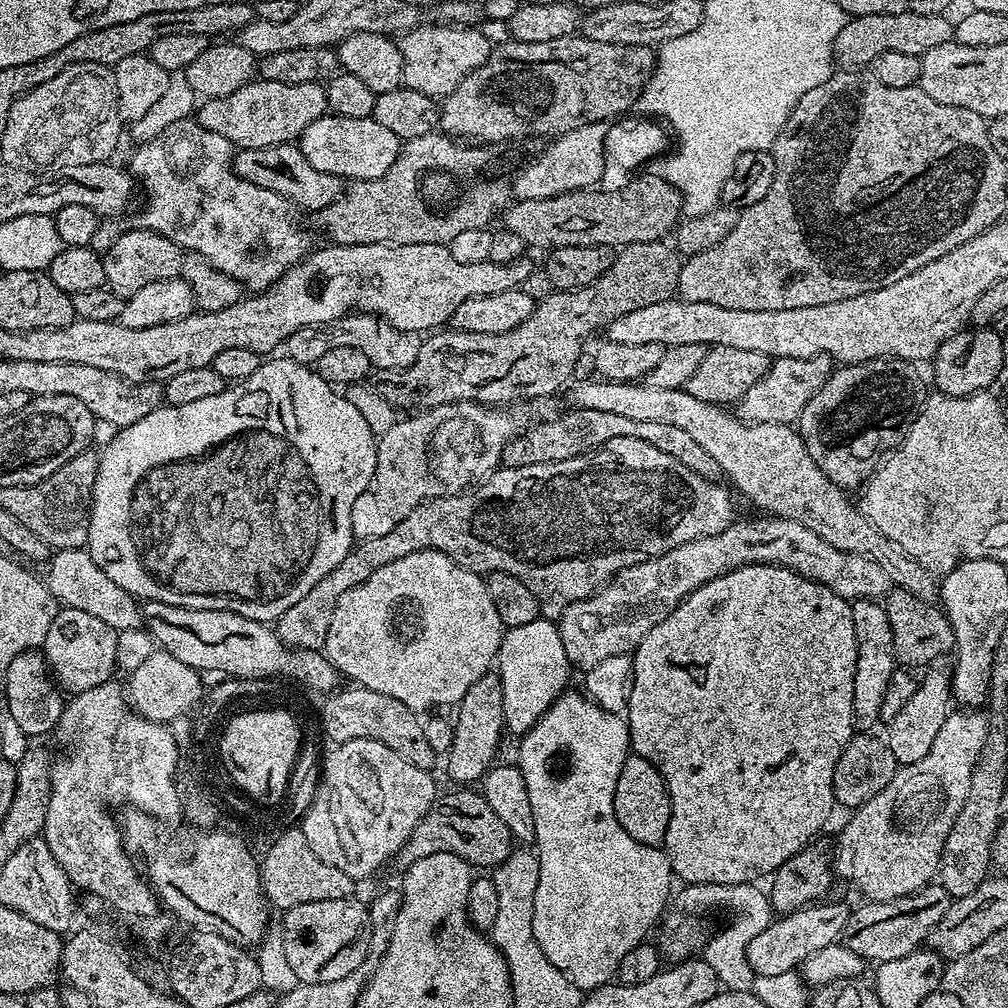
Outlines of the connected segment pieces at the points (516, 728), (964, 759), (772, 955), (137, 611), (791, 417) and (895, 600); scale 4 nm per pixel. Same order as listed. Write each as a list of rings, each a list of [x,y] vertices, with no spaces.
[[[541,618],[505,631],[500,643],[498,675],[502,682],[504,726],[509,733],[513,732],[513,737],[519,738],[530,731],[569,687],[568,672],[570,665],[562,647],[562,634],[553,621]]]
[[[949,711],[946,722],[942,722],[942,730],[938,730],[926,758],[918,758],[918,762],[897,767],[893,780],[880,793],[875,794],[874,798],[870,798],[849,815],[852,817],[840,832],[836,852],[834,848],[834,872],[839,879],[841,876],[842,879],[849,880],[864,895],[865,901],[897,900],[922,890],[937,879],[943,846],[946,845],[946,838],[954,826],[954,820],[966,803],[971,775],[982,751],[986,730],[987,715],[983,711]]]
[[[817,902],[800,908],[789,916],[773,919],[760,934],[751,939],[746,947],[747,961],[755,977],[782,974],[787,977],[799,969],[810,954],[818,954],[826,946],[837,943],[843,937],[844,927],[850,915],[850,908],[844,904]]]
[[[62,548],[51,553],[47,561],[48,573],[42,579],[48,586],[48,594],[55,598],[57,605],[86,610],[94,618],[106,622],[114,631],[134,630],[141,627],[142,608],[136,597],[131,596],[118,582],[113,582],[99,567],[84,548]]]
[[[815,356],[814,358],[775,357],[775,359],[769,363],[768,372],[765,376],[760,378],[746,394],[742,394],[740,400],[736,401],[734,411],[736,415],[739,416],[741,420],[745,420],[747,424],[774,422],[775,424],[795,425],[800,419],[806,402],[810,402],[810,398],[814,398],[814,394],[818,394],[818,390],[831,378],[833,371],[834,361],[830,356]]]
[[[893,587],[892,591],[883,597],[882,603],[886,618],[890,618],[890,630],[894,634],[894,654],[905,669],[927,669],[935,665],[932,664],[935,660],[942,659],[947,652],[949,655],[955,649],[954,630],[952,623],[944,615],[943,607],[897,587]]]

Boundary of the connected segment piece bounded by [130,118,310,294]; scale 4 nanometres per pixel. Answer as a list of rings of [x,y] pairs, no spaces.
[[[189,118],[166,126],[158,138],[150,138],[135,149],[130,171],[144,187],[144,209],[140,212],[139,227],[170,238],[178,247],[189,252],[202,254],[210,266],[230,274],[238,283],[243,284],[249,293],[268,291],[270,285],[280,279],[286,270],[299,264],[309,255],[308,236],[300,225],[297,209],[292,201],[274,190],[262,190],[246,178],[238,178],[234,167],[234,146],[222,134],[206,130],[199,119]]]

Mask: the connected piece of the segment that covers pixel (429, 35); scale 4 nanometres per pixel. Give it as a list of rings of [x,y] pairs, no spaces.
[[[421,22],[399,37],[404,67],[403,87],[418,90],[433,98],[449,96],[470,73],[490,59],[494,45],[482,34],[479,27],[463,28],[460,22],[427,24]]]

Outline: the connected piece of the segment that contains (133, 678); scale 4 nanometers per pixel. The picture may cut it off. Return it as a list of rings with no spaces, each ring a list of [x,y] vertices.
[[[158,650],[150,654],[143,666],[130,673],[126,680],[126,695],[133,712],[143,720],[153,720],[162,725],[176,722],[183,712],[191,712],[200,700],[201,673],[195,668],[186,666],[186,662],[178,662],[174,654]]]

